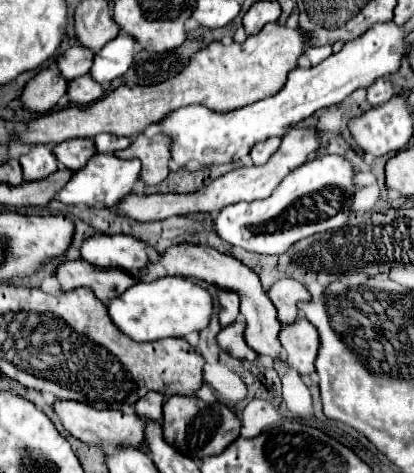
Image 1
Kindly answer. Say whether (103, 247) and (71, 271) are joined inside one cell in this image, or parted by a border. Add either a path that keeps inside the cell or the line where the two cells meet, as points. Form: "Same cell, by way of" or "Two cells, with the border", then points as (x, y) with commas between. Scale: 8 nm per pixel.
Two cells, with the border (81, 259), (99, 268), (118, 268), (129, 274), (136, 275)

